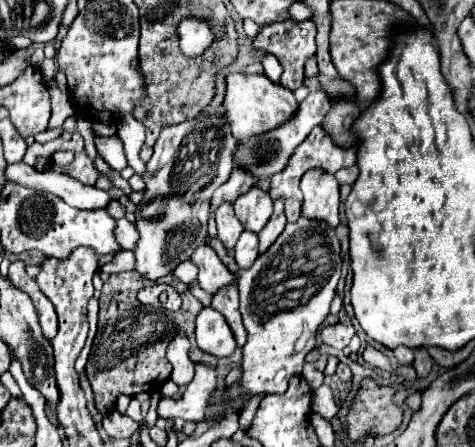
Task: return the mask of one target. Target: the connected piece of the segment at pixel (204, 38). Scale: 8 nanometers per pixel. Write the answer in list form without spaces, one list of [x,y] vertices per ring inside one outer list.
[[[191,16],[177,24],[177,40],[183,56],[201,56],[201,52],[213,44],[213,32],[207,20],[195,20],[195,16]]]

